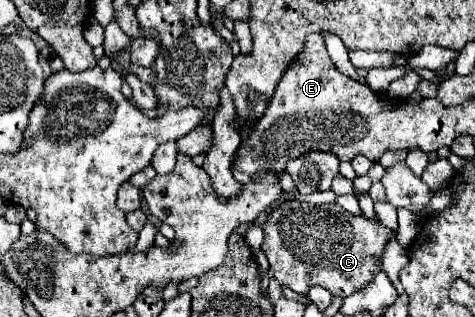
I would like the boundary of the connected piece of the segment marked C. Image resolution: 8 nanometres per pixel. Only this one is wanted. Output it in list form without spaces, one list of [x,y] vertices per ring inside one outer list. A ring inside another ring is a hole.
[[[284,201],[272,209],[262,229],[262,251],[270,263],[272,277],[300,295],[306,295],[314,285],[328,289],[334,297],[348,297],[364,289],[380,273],[378,261],[394,237],[382,223],[352,215],[336,203],[312,205],[306,201]]]

